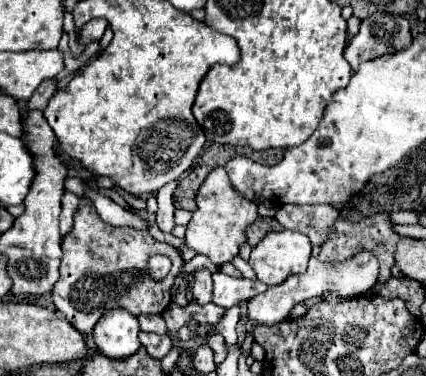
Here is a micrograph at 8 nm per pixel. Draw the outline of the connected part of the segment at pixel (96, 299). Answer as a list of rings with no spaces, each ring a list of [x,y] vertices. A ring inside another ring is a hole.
[[[80,202],[78,210],[74,214],[72,230],[64,236],[62,252],[64,252],[64,256],[62,256],[62,264],[60,264],[60,280],[52,290],[52,300],[54,300],[56,310],[62,312],[66,316],[66,320],[82,334],[92,332],[94,324],[100,320],[100,316],[106,308],[128,308],[128,312],[134,316],[138,316],[138,314],[160,314],[172,302],[170,290],[172,290],[176,274],[180,272],[180,266],[184,264],[178,248],[164,244],[164,242],[156,242],[146,230],[108,226],[106,222],[100,220],[94,206],[84,204],[84,202]],[[154,254],[164,254],[172,260],[172,270],[162,282],[154,282],[146,272],[146,262]]]

